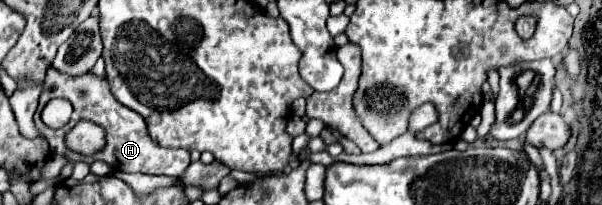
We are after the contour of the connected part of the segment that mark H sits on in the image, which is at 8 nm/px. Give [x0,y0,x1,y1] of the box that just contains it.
[35,67,189,179]

